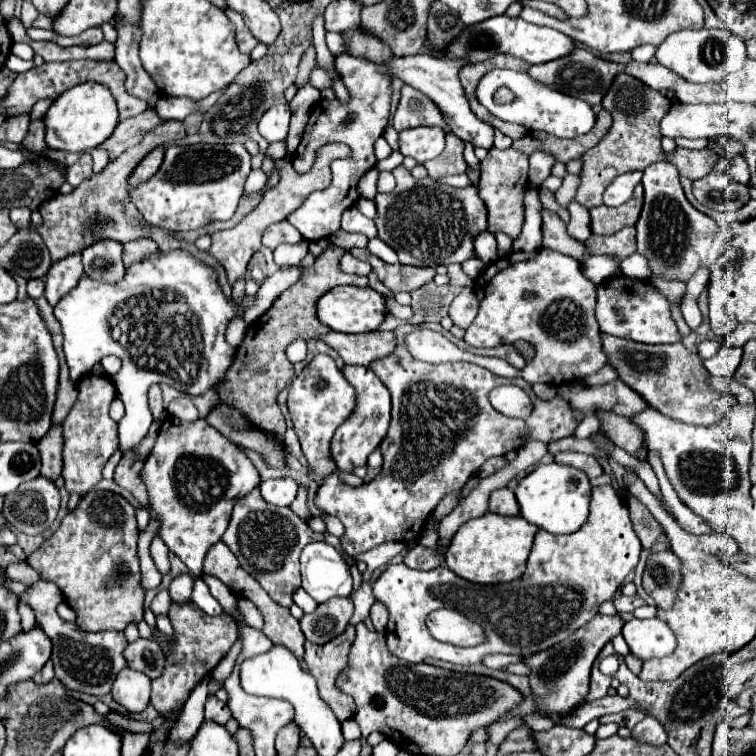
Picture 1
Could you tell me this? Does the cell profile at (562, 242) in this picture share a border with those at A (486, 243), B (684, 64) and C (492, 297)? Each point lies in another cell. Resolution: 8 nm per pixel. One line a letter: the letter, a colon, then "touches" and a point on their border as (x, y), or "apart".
A: apart
B: apart
C: touches (562, 253)

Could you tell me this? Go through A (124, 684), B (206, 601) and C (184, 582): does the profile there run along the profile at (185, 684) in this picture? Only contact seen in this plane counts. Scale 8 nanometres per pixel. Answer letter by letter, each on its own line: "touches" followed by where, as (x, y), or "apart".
A: touches (150, 691)
B: touches (204, 611)
C: touches (181, 602)

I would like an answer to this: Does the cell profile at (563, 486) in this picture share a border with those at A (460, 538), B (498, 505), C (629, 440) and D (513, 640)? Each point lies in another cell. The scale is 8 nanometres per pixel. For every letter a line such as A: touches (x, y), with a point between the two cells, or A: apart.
A: touches (529, 521)
B: touches (518, 502)
C: apart
D: touches (586, 520)

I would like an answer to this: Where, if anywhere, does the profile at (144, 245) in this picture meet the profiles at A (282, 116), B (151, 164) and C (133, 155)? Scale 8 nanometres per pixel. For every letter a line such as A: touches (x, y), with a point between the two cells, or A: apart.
A: apart
B: apart
C: touches (135, 239)

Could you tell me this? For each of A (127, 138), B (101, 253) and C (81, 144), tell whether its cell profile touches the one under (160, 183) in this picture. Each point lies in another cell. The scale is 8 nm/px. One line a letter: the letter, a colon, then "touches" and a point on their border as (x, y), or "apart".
A: apart
B: apart
C: apart

